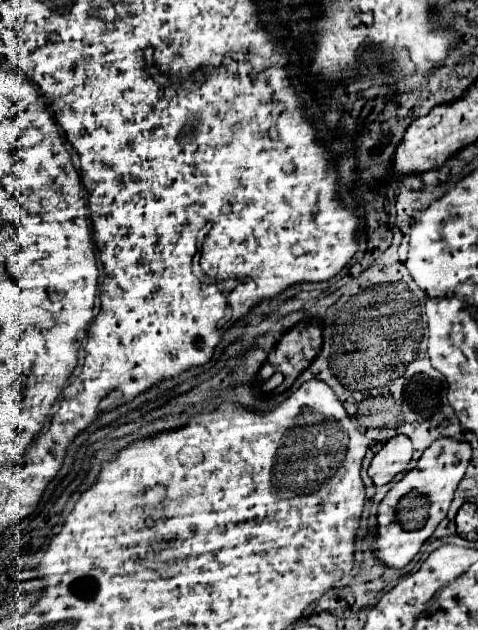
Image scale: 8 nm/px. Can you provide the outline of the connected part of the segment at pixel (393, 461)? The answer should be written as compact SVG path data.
M394 436L384 444L384 448L372 458L368 476L376 486L388 484L394 480L398 472L404 472L408 462L412 460L412 442L408 436Z

